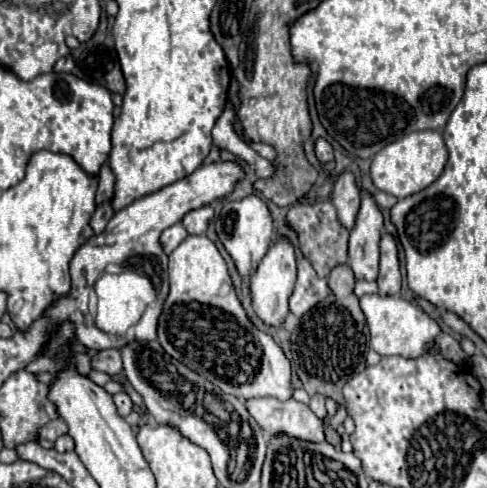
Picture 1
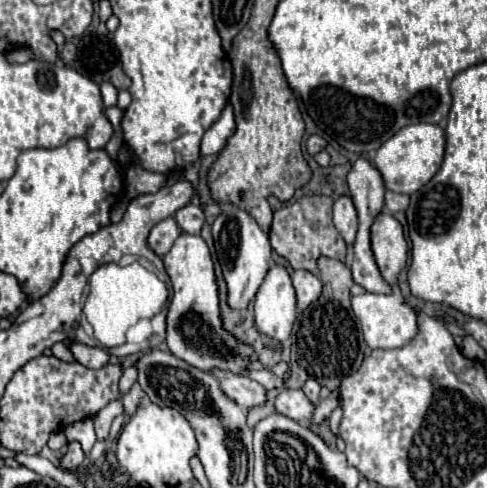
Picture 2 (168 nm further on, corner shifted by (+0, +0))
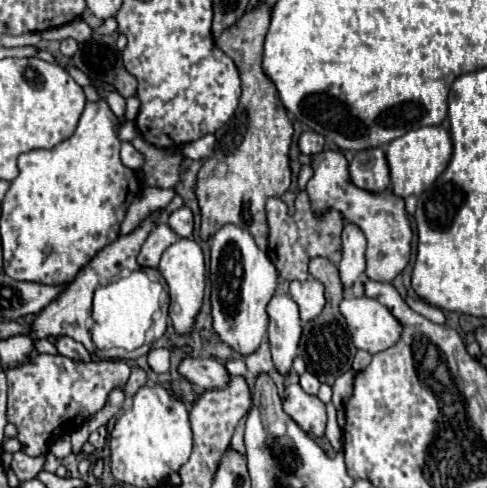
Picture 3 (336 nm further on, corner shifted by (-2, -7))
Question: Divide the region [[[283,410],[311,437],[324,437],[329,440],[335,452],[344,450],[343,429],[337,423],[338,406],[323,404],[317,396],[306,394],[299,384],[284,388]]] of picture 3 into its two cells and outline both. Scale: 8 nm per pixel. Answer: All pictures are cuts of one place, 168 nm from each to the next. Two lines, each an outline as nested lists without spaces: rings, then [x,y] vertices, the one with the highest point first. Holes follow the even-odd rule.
[[[299,384],[284,388],[283,410],[311,437],[321,437],[326,428],[326,406],[317,396],[306,394]]]
[[[332,401],[328,404],[325,404],[326,406],[326,416],[327,416],[327,425],[324,431],[324,437],[329,440],[330,445],[333,447],[335,452],[343,452],[344,450],[344,433],[343,429],[340,428],[340,426],[337,423],[337,409],[338,406],[335,406],[332,404]]]

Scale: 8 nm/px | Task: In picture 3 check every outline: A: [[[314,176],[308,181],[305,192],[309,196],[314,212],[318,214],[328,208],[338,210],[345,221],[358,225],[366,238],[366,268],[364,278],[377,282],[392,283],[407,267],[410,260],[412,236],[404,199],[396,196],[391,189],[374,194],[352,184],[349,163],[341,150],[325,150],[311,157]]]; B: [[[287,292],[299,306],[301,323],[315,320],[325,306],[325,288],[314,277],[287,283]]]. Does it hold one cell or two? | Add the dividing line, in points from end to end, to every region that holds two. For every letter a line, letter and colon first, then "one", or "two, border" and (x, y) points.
A: one
B: one

